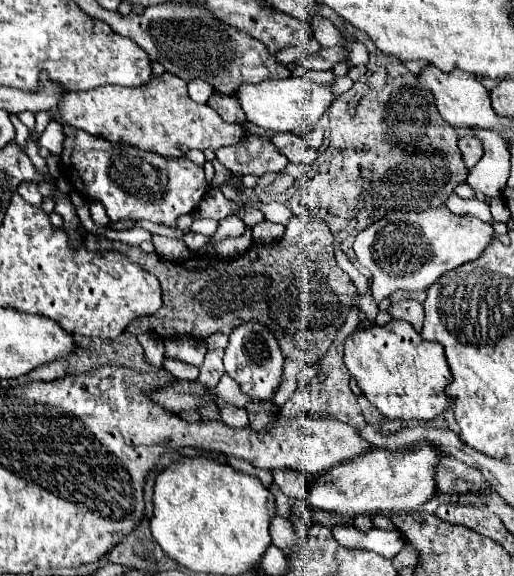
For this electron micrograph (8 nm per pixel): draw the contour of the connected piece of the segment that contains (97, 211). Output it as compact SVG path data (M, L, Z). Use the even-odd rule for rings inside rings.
M91 201L89 207L90 215L96 224L109 224L110 220L104 206L98 201Z

